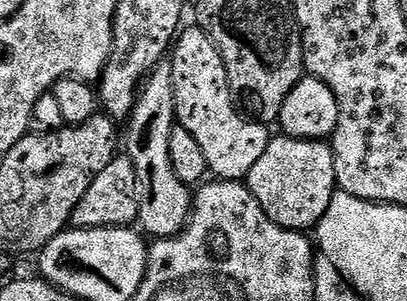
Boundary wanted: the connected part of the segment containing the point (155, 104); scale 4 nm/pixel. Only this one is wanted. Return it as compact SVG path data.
M162 62L156 68L153 73L145 79L145 83L142 84L140 92L137 93L137 101L133 107L133 112L129 115L127 121L127 127L129 127L129 133L124 133L123 136L123 148L129 157L129 161L135 166L135 174L137 175L140 187L143 191L140 193L141 197L141 209L137 215L139 221L139 228L146 237L156 238L158 240L172 240L174 236L177 236L182 230L189 225L189 217L193 215L193 197L194 193L191 191L190 185L179 182L179 177L175 175L175 170L171 170L171 130L177 124L177 107L175 106L175 86L173 85L173 66L172 63Z

